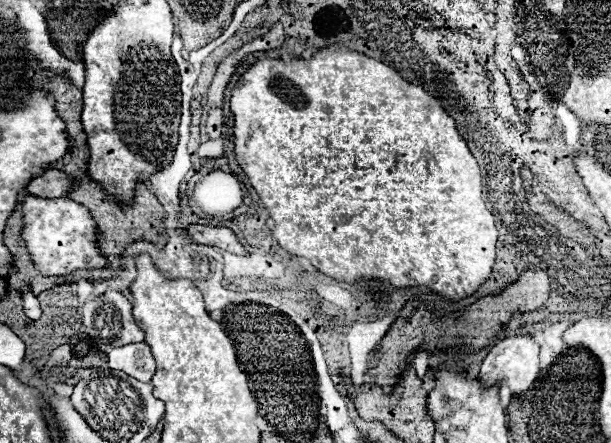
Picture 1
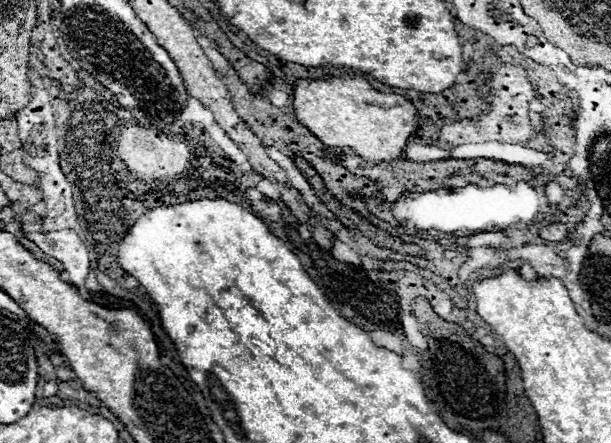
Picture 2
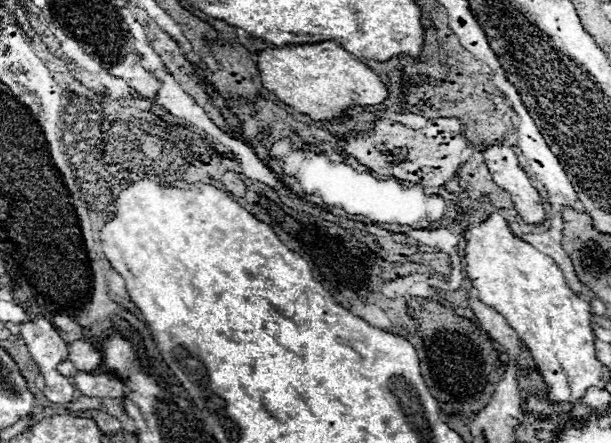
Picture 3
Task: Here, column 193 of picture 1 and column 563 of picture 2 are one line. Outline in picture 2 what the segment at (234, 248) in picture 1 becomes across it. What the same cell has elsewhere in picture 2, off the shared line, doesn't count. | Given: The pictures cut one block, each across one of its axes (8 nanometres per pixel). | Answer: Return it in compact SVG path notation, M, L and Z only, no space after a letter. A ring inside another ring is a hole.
M548 224L548 226L544 226L544 228L540 228L540 232L538 232L544 240L554 240L554 242L558 242L558 240L564 240L566 238L566 234L568 234L568 230L566 230L566 226L564 224Z

